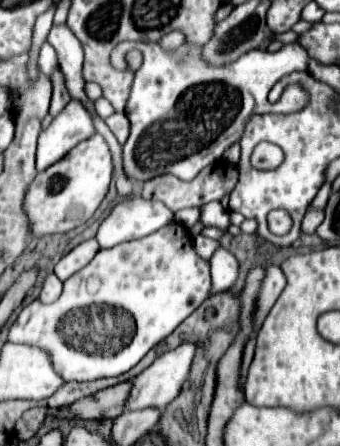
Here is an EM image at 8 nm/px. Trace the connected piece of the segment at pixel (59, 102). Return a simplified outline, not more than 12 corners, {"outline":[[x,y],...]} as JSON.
{"outline":[[60,71],[52,75],[50,115],[56,117],[68,105],[70,95]]}

